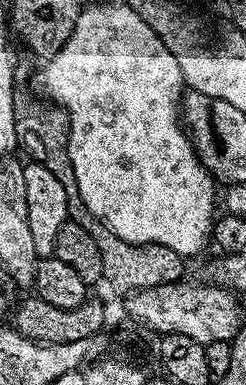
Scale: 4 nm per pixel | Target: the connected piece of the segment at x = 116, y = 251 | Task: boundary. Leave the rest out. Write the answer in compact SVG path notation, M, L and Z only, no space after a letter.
M47 102L32 103L28 108L17 110L16 142L29 156L33 163L41 163L54 177L58 177L62 189L66 189L68 198L68 218L71 222L82 225L90 237L98 245L102 253L102 269L104 279L116 291L131 293L147 287L157 287L163 283L179 283L185 278L185 256L174 253L174 249L166 249L166 245L157 243L127 243L122 237L115 235L98 217L88 212L87 205L78 193L78 181L74 177L74 165L68 156L68 137L70 134L70 116L67 111Z

